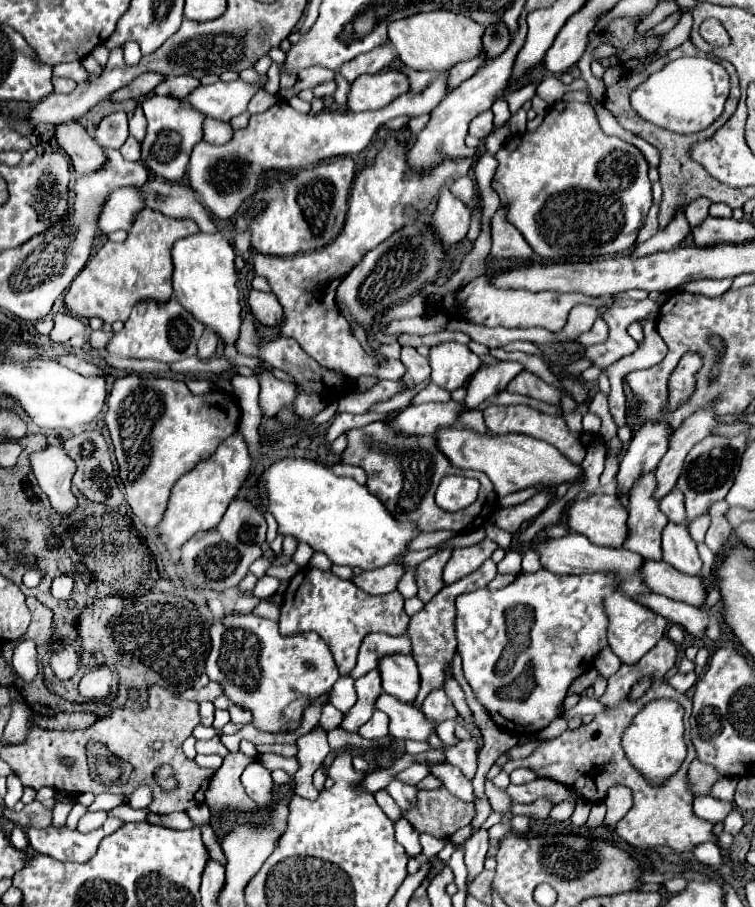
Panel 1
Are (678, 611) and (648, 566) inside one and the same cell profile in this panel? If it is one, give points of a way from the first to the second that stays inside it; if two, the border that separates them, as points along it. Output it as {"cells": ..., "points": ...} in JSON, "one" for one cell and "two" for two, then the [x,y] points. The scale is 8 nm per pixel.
{"cells":"two","points":[[648,590],[659,595],[666,595],[669,599],[683,601],[683,603],[701,608]]}

